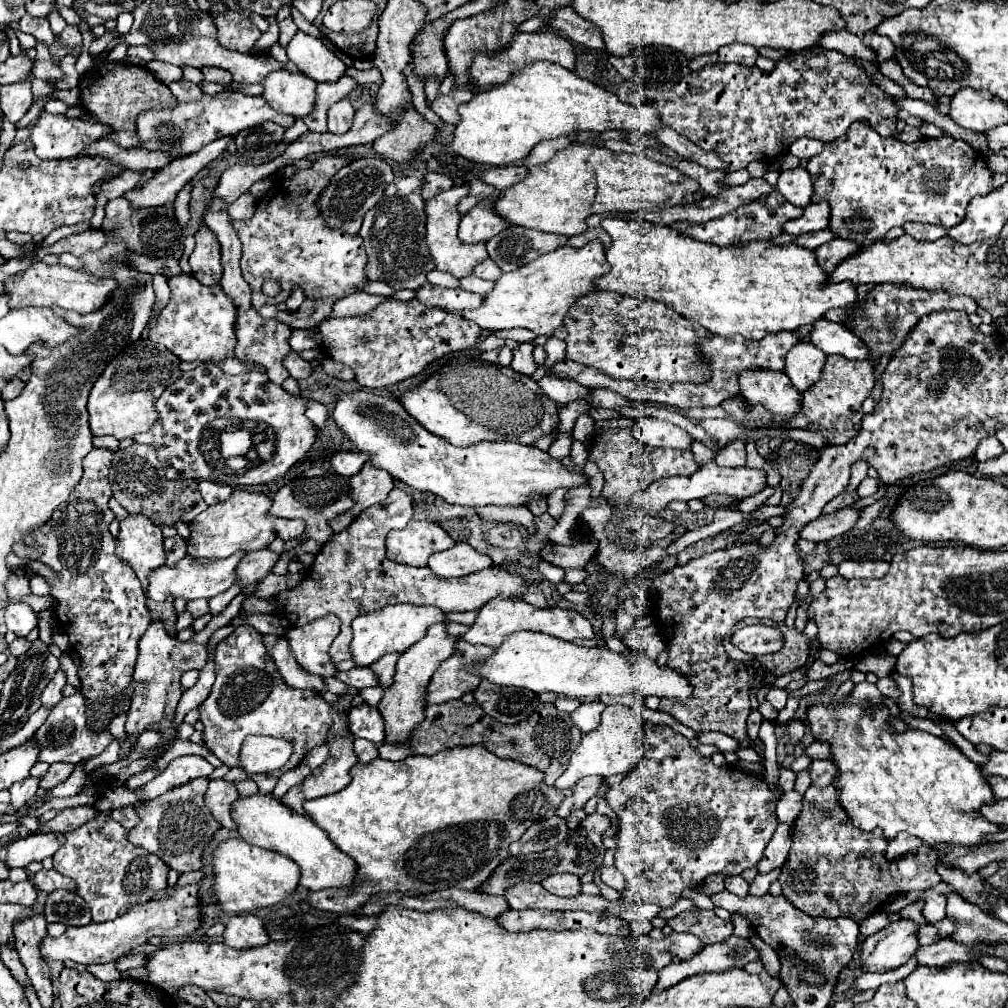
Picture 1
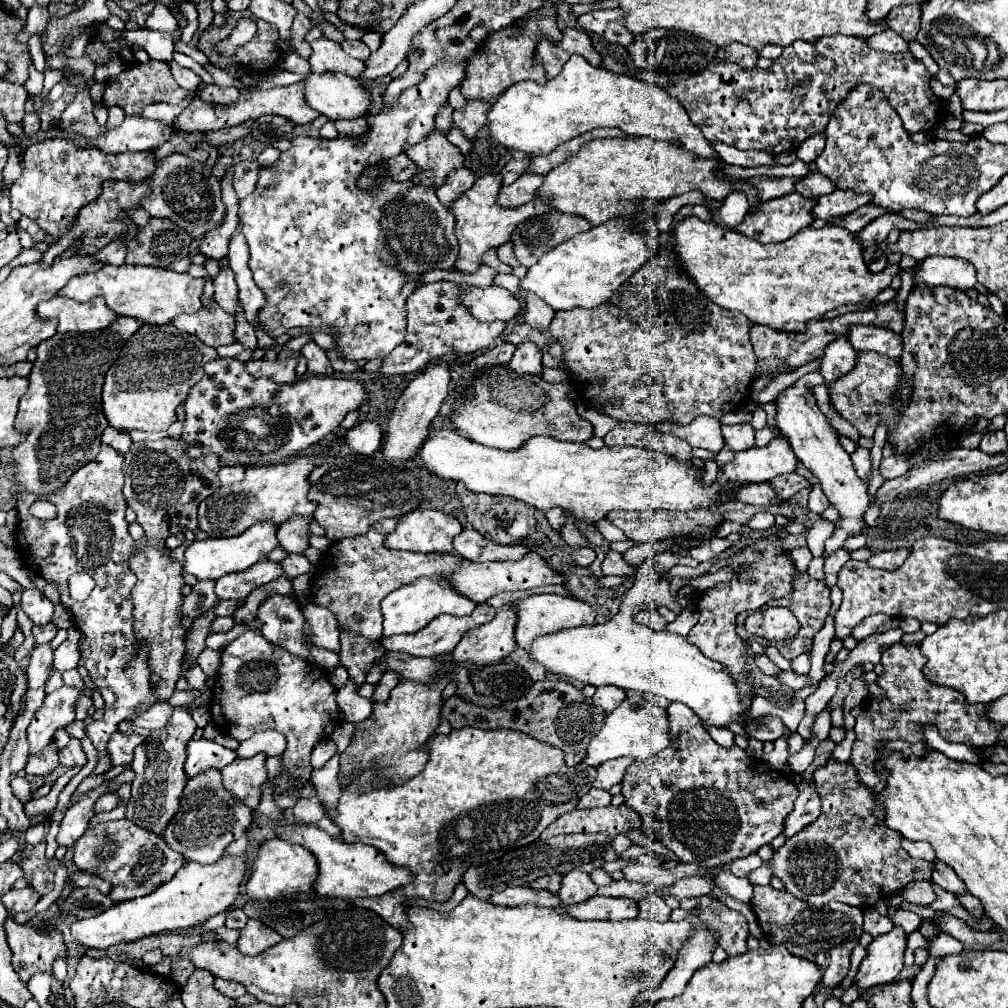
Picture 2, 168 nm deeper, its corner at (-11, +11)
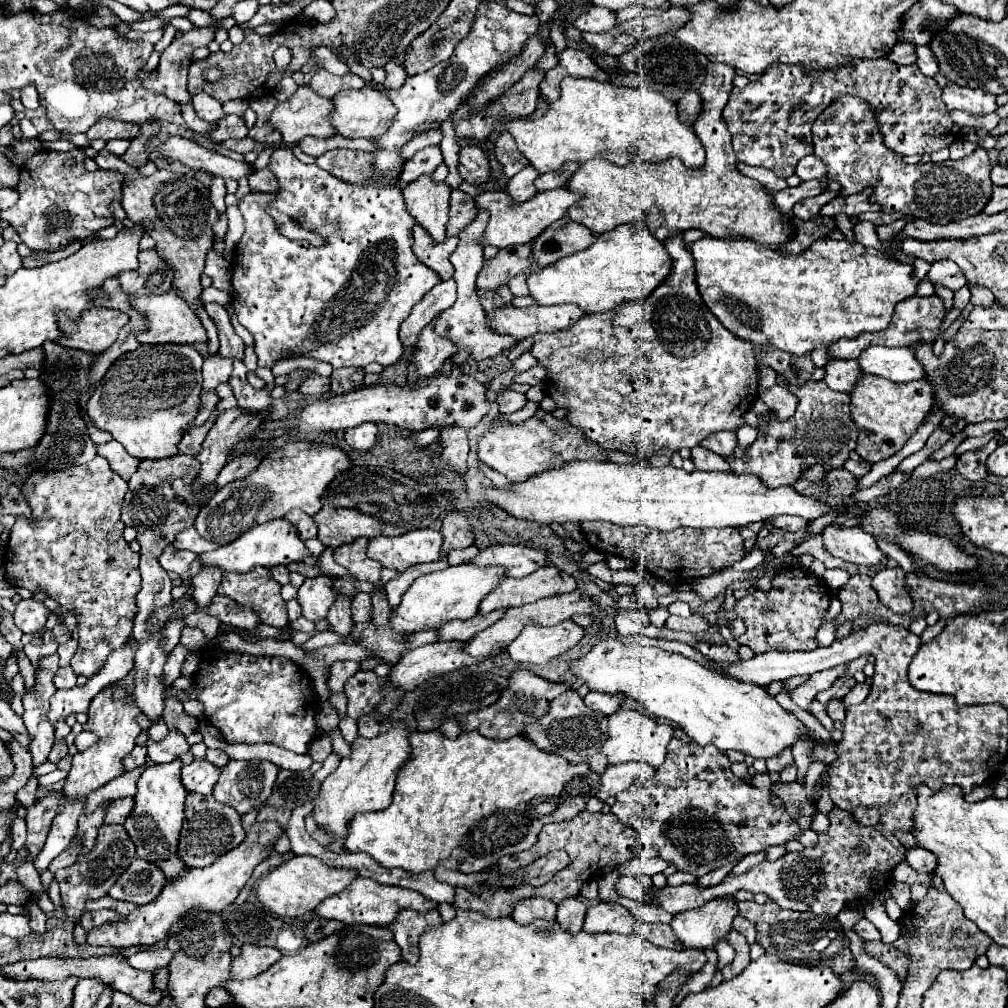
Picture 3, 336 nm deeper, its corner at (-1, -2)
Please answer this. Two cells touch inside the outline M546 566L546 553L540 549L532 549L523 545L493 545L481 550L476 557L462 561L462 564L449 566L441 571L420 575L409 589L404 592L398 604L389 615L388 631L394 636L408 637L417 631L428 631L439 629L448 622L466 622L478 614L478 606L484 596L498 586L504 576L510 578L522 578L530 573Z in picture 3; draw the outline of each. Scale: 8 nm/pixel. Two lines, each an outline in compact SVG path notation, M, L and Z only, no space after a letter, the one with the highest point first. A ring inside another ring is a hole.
M493 545L481 550L476 557L462 561L462 564L469 564L476 567L498 566L503 568L505 576L510 578L522 578L530 573L546 566L546 553L540 549L532 549L523 545Z
M469 564L449 566L441 571L420 575L409 589L404 592L398 604L389 615L388 631L394 636L408 637L417 631L428 631L429 629L439 629L448 622L466 622L467 619L474 618L478 614L478 606L484 596L498 586L499 581L505 574L502 567L476 567Z

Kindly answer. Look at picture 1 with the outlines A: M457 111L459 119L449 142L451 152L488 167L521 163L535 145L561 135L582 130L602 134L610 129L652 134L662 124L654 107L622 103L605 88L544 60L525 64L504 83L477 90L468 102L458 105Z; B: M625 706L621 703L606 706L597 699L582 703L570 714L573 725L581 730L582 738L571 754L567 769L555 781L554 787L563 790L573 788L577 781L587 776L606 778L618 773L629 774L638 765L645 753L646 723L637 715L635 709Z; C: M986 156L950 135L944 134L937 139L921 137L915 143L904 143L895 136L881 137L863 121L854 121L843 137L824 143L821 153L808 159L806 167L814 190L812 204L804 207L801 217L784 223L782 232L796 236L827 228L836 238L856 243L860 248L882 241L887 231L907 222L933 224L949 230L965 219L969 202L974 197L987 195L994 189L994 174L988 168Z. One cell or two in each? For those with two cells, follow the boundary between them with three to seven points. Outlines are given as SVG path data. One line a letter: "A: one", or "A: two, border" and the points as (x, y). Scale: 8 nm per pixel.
A: one
B: two, border (606, 706), (600, 713), (599, 722), (596, 727), (582, 735)
C: two, border (812, 204), (823, 200), (829, 206), (826, 227)

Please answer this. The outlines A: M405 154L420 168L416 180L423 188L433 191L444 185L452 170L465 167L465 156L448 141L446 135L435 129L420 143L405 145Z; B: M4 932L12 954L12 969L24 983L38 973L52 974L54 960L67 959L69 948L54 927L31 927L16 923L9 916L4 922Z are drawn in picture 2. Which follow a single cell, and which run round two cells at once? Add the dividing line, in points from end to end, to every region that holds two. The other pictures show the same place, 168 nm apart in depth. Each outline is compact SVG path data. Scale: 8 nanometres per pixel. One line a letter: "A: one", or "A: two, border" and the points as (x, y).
A: one
B: one

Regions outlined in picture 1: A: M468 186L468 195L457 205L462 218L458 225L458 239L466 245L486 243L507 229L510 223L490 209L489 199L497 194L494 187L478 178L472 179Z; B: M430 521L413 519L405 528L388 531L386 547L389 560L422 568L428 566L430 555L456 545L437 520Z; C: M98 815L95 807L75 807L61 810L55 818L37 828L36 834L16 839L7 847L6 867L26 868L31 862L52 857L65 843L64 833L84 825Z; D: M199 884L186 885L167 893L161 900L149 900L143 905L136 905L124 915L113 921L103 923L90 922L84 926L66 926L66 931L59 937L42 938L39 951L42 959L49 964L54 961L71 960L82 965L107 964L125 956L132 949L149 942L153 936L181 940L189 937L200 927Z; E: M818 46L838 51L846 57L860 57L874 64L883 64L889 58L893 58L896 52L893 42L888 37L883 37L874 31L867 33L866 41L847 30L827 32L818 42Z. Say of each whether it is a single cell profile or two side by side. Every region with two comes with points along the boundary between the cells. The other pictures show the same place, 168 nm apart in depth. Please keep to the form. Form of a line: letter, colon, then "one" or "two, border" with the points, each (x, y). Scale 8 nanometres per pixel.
A: two, border (488, 201), (485, 199), (481, 200), (461, 217)
B: one
C: two, border (36, 834), (40, 832), (58, 832), (63, 834)
D: one
E: two, border (866, 40), (867, 45), (875, 52), (876, 63)

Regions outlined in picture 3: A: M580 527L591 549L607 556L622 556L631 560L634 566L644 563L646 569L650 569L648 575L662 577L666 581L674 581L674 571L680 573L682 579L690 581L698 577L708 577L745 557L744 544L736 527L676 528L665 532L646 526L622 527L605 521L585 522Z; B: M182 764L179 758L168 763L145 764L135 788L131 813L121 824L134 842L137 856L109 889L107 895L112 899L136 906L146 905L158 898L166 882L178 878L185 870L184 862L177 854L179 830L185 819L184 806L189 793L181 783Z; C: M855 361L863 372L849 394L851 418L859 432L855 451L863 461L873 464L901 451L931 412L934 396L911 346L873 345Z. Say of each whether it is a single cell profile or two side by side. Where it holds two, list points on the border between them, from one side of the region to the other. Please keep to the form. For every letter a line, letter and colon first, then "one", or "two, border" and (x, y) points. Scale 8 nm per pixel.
A: one
B: two, border (137, 856), (153, 862), (163, 873), (167, 881)
C: two, border (863, 374), (877, 374), (895, 382), (905, 382), (919, 378), (924, 379)

